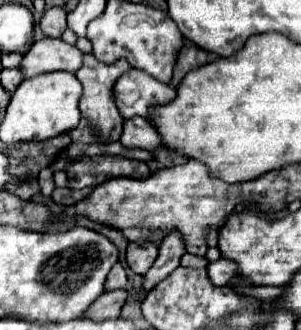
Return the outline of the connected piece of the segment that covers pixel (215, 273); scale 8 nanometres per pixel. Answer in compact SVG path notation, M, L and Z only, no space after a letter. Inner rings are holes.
M221 258L217 262L209 262L207 272L209 272L209 278L211 278L211 282L215 286L225 286L239 274L239 268L237 268L237 264L233 260Z

